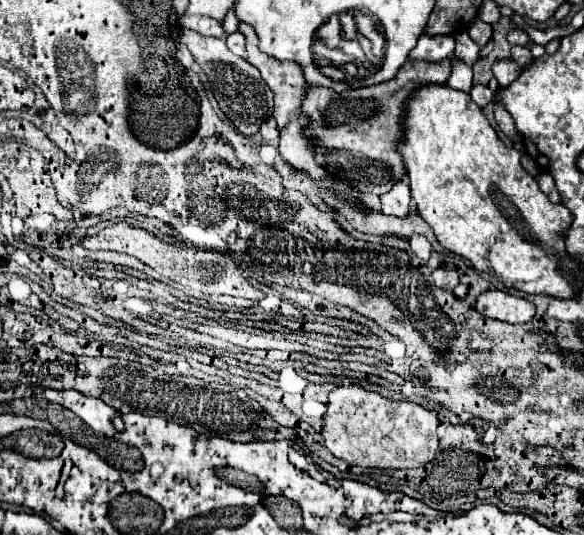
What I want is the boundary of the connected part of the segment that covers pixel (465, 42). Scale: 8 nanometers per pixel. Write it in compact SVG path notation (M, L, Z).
M466 30L455 33L454 37L456 39L454 53L460 57L461 61L467 63L469 67L473 67L473 65L479 61L479 51L481 51L481 47L469 37Z

